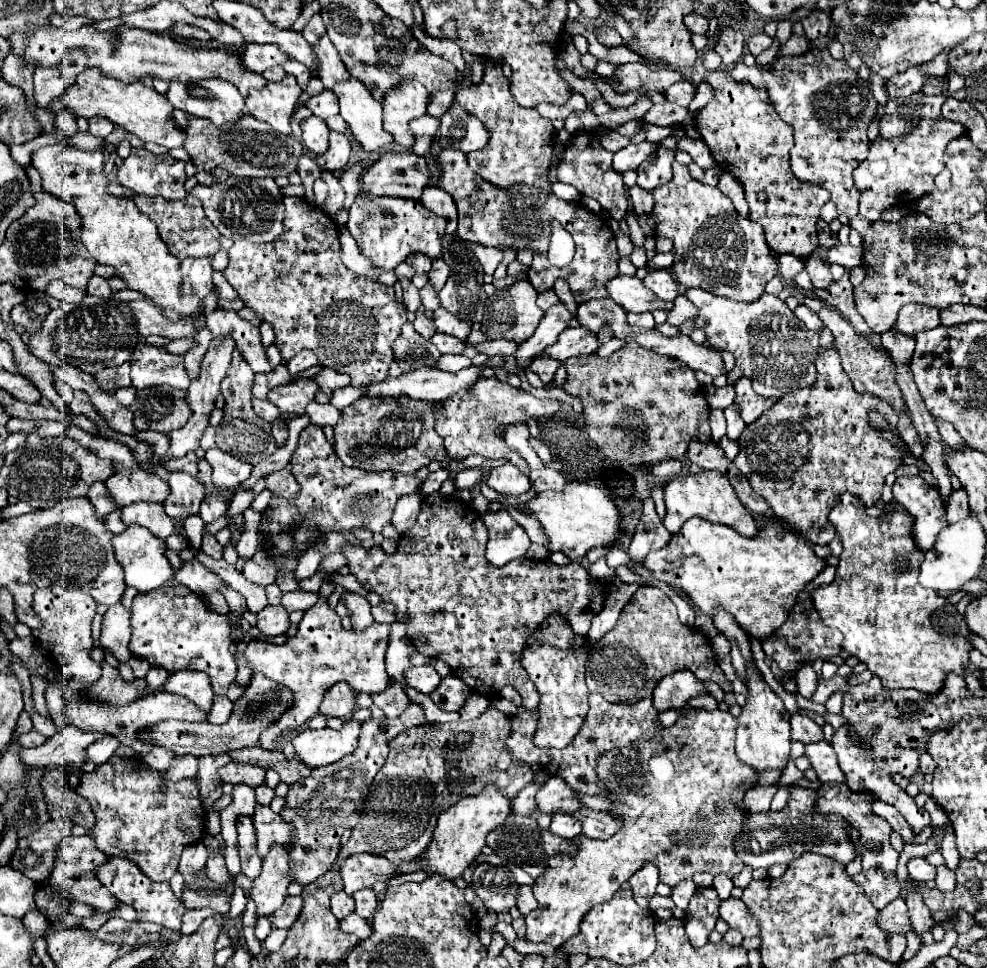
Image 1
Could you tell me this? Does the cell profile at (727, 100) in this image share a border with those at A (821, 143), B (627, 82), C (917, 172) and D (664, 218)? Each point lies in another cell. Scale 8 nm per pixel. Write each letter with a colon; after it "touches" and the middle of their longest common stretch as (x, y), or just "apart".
A: touches (787, 124)
B: apart
C: apart
D: touches (764, 234)

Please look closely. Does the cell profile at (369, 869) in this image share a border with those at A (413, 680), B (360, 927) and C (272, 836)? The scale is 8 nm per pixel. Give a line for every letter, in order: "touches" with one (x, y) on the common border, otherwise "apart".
A: apart
B: apart
C: apart

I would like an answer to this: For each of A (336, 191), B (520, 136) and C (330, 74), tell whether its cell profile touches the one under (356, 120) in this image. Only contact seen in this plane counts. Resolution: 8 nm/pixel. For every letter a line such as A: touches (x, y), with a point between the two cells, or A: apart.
A: apart
B: apart
C: touches (340, 82)

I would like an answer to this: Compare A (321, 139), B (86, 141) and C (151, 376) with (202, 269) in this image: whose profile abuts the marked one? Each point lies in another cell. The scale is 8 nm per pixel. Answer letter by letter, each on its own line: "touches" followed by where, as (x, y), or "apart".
A: apart
B: apart
C: apart

